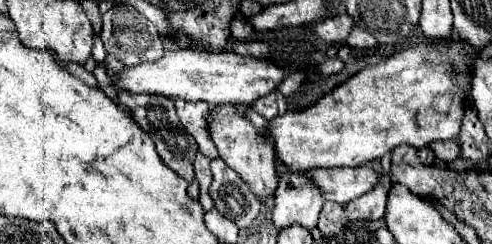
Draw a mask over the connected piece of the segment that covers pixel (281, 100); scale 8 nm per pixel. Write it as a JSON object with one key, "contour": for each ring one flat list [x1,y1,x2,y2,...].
{"contour":[[271,92,259,100,259,114,265,118,265,120,273,120,277,118,279,114,285,114,287,112,287,98,281,94,281,92]]}

